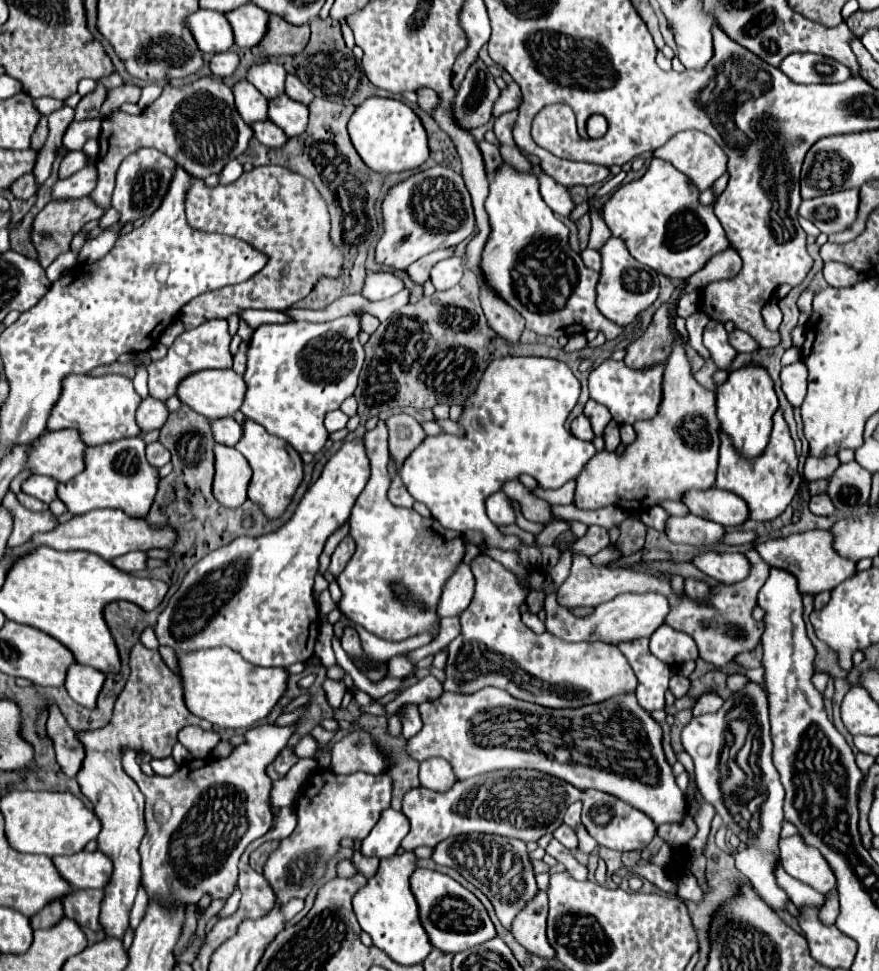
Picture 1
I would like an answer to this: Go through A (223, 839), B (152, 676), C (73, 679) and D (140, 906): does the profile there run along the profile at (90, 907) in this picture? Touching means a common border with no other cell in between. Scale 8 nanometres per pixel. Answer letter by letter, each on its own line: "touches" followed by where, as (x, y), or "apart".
A: apart
B: touches (100, 910)
C: apart
D: apart

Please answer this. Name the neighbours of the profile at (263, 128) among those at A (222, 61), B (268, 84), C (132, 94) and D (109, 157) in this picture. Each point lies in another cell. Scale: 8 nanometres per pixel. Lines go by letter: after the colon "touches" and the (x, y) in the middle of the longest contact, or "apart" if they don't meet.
A: apart
B: apart
C: apart
D: touches (252, 130)

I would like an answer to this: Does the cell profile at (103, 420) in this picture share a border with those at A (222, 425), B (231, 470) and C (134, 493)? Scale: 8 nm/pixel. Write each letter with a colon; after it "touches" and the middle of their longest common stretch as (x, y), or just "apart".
A: apart
B: apart
C: touches (113, 441)

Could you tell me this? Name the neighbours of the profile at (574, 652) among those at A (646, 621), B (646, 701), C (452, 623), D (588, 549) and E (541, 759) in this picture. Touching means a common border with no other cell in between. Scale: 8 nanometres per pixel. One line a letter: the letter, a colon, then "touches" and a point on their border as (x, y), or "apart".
A: touches (580, 641)
B: touches (630, 666)
C: touches (458, 634)
D: apart
E: touches (536, 703)

